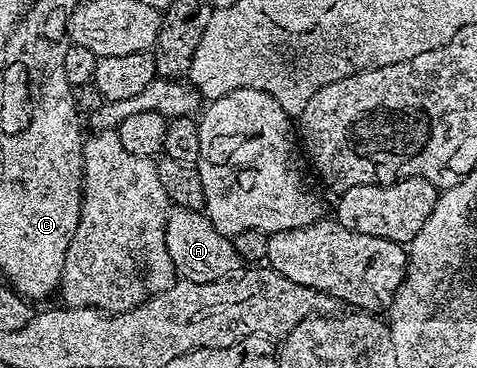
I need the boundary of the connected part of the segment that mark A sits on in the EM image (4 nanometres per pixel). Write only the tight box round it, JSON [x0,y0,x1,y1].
[166,208,242,283]

